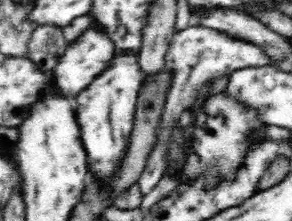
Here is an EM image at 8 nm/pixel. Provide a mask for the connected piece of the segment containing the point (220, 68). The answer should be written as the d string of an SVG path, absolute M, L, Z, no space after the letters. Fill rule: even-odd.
M191 23L186 29L175 31L165 58L165 71L171 73L171 80L169 80L169 90L165 94L163 114L161 114L161 120L159 120L159 126L157 126L158 142L138 181L143 194L153 190L161 181L161 178L166 175L167 148L171 142L170 139L173 138L173 131L179 127L179 116L183 111L195 108L197 98L199 98L199 90L203 88L203 84L207 80L215 80L220 76L227 75L233 70L271 65L271 59L265 57L265 53L261 53L259 47L233 39L233 37L215 29L205 28L205 26L194 23Z

